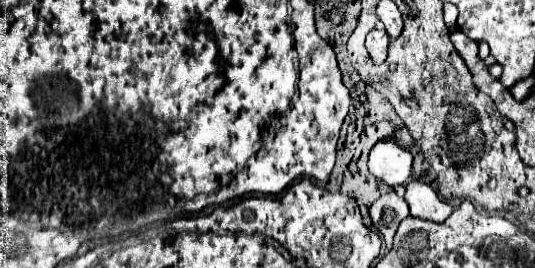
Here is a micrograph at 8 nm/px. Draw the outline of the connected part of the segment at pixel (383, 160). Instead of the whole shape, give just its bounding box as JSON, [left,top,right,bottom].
[369,140,413,188]

